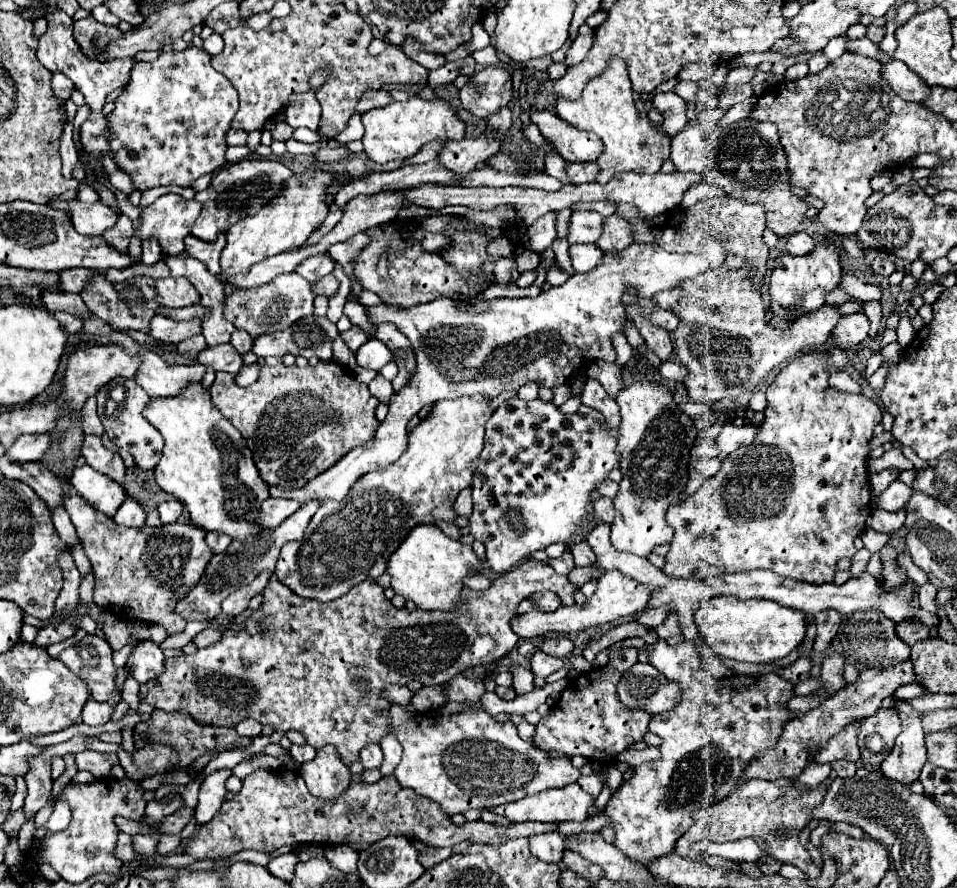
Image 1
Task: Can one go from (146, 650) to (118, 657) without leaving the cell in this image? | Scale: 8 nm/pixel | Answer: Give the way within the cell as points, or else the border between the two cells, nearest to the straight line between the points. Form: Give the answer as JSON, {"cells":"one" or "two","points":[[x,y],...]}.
{"cells":"two","points":[[124,667],[134,646],[137,646],[140,641]]}

